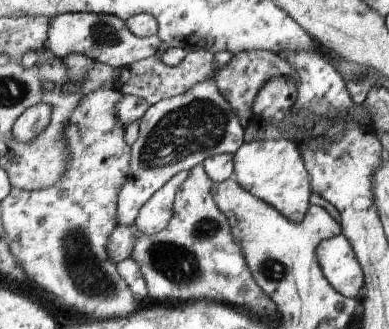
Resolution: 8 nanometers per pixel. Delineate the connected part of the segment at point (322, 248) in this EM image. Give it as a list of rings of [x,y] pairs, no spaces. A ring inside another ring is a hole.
[[[338,235],[317,244],[315,256],[321,272],[336,292],[351,299],[359,297],[364,275],[345,236]]]

